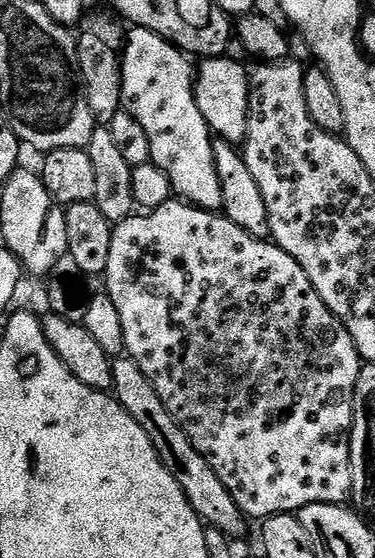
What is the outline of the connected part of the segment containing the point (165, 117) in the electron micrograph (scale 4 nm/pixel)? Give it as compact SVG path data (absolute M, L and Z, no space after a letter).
M132 27L127 36L127 45L121 48L123 66L123 107L128 116L134 116L136 122L145 130L149 138L151 151L150 163L157 165L169 178L172 193L178 199L204 208L206 212L217 212L223 207L221 181L214 164L213 133L205 122L201 110L195 101L195 76L193 64L184 53L153 30Z

